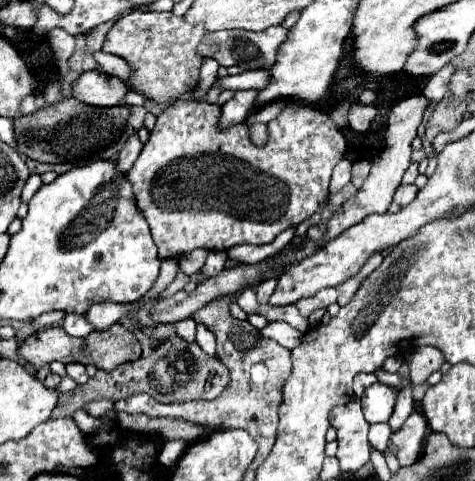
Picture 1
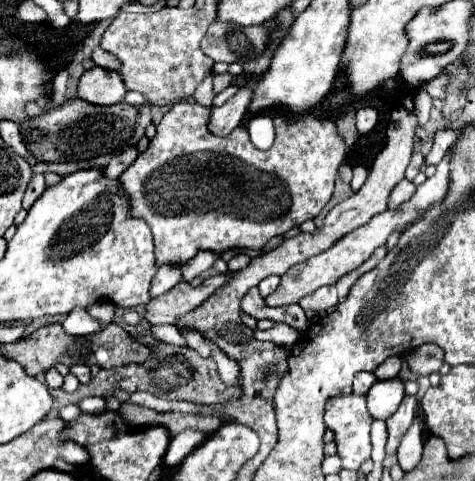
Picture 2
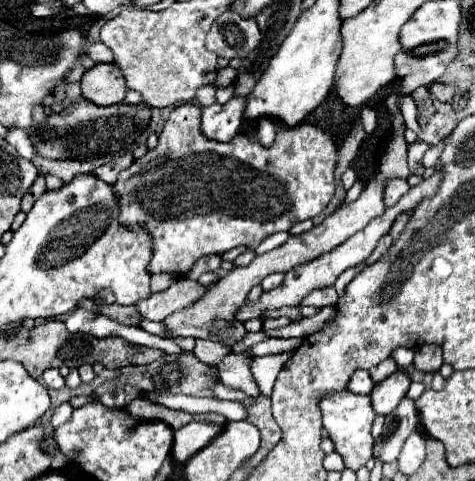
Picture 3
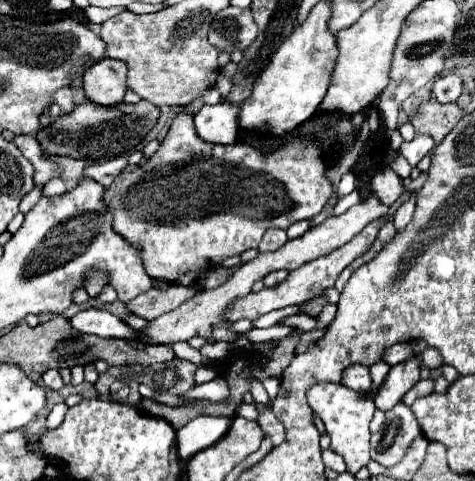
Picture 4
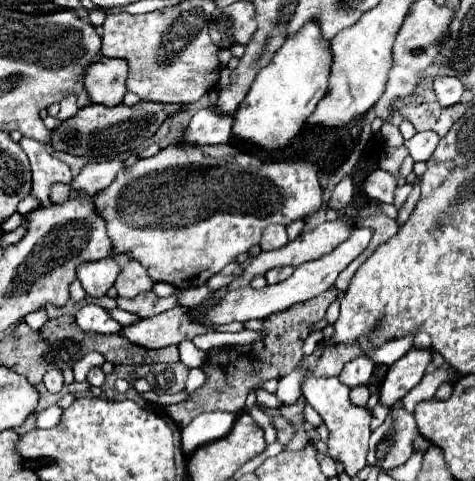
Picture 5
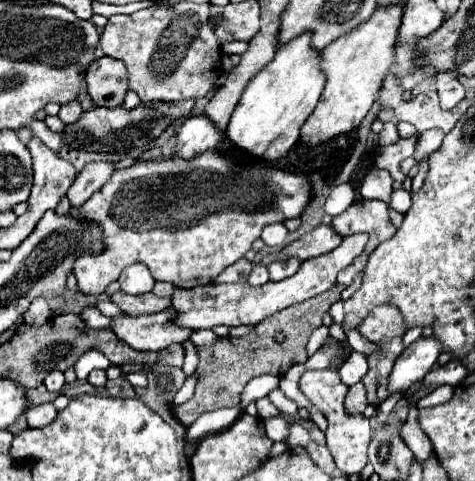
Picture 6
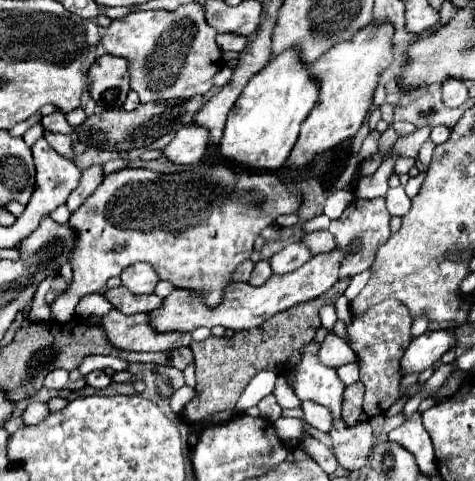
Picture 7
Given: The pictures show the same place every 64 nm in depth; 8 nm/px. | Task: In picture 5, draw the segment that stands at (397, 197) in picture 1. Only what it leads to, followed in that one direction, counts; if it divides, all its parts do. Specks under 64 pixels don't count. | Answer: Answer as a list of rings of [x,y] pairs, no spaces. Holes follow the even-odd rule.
[[[374,170],[364,182],[364,192],[368,194],[370,200],[392,204],[396,186],[398,186],[398,182],[396,182],[394,174],[390,174],[386,170]]]

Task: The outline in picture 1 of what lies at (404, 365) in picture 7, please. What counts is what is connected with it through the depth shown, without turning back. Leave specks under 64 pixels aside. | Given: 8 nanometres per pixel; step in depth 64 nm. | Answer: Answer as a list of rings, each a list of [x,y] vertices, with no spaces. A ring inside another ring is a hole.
[[[372,384],[372,388],[368,388],[362,396],[362,412],[366,422],[368,424],[388,422],[388,418],[392,416],[394,400],[396,400],[394,388],[384,384]]]

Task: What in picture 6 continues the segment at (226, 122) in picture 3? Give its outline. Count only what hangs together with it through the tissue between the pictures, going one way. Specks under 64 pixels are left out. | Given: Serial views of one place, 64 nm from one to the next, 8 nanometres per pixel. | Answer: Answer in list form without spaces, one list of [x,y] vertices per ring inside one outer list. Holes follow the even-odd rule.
[[[204,114],[190,116],[180,128],[174,154],[182,156],[182,158],[194,158],[196,154],[200,154],[208,148],[216,148],[224,138],[226,138],[226,134],[222,130],[218,130],[208,116],[204,116]]]

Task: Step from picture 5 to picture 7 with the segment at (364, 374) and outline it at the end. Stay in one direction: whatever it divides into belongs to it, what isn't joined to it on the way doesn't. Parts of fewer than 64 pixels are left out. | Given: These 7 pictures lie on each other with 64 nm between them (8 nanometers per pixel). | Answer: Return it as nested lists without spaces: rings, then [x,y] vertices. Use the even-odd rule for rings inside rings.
[[[354,360],[354,362],[350,362],[350,364],[340,366],[340,368],[338,368],[338,376],[340,376],[340,380],[342,380],[346,386],[358,382],[358,378],[360,378],[360,360]]]

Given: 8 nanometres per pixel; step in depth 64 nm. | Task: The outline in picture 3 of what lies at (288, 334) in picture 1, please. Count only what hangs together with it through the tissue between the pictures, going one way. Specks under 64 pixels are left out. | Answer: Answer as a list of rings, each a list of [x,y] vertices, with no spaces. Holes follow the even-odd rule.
[[[264,330],[248,332],[248,334],[246,334],[246,338],[244,338],[238,346],[234,346],[234,352],[242,352],[244,348],[250,348],[250,346],[254,346],[254,344],[262,342],[262,340],[268,340],[268,338],[270,338],[270,336],[268,336],[268,334],[264,334]]]

